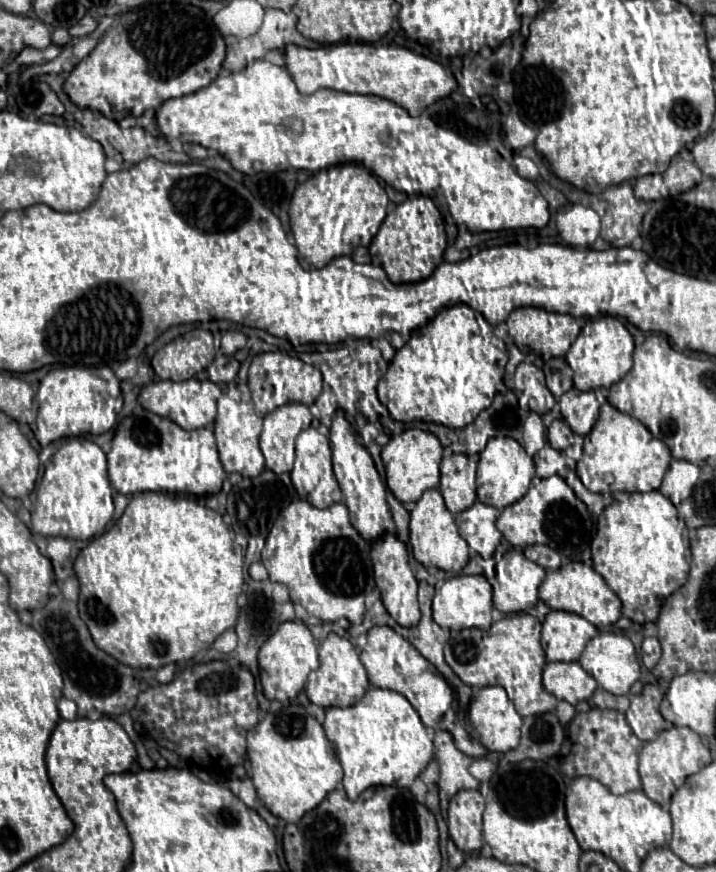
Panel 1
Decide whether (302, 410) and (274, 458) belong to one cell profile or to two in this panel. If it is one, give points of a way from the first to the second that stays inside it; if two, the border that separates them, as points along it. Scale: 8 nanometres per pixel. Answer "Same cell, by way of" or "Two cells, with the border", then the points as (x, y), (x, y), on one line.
Same cell, by way of (294, 424), (275, 428), (268, 439), (265, 450)

